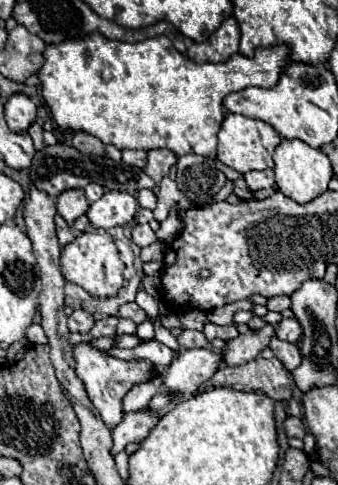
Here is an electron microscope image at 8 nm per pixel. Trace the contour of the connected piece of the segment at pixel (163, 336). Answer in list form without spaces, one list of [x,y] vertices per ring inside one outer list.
[[[155,318],[153,320],[153,326],[155,326],[155,338],[159,340],[159,342],[163,342],[167,348],[171,348],[173,352],[181,352],[181,346],[179,346],[179,342],[171,336],[171,332],[169,330],[165,330],[163,326],[161,326],[161,322],[159,322],[159,318]]]

